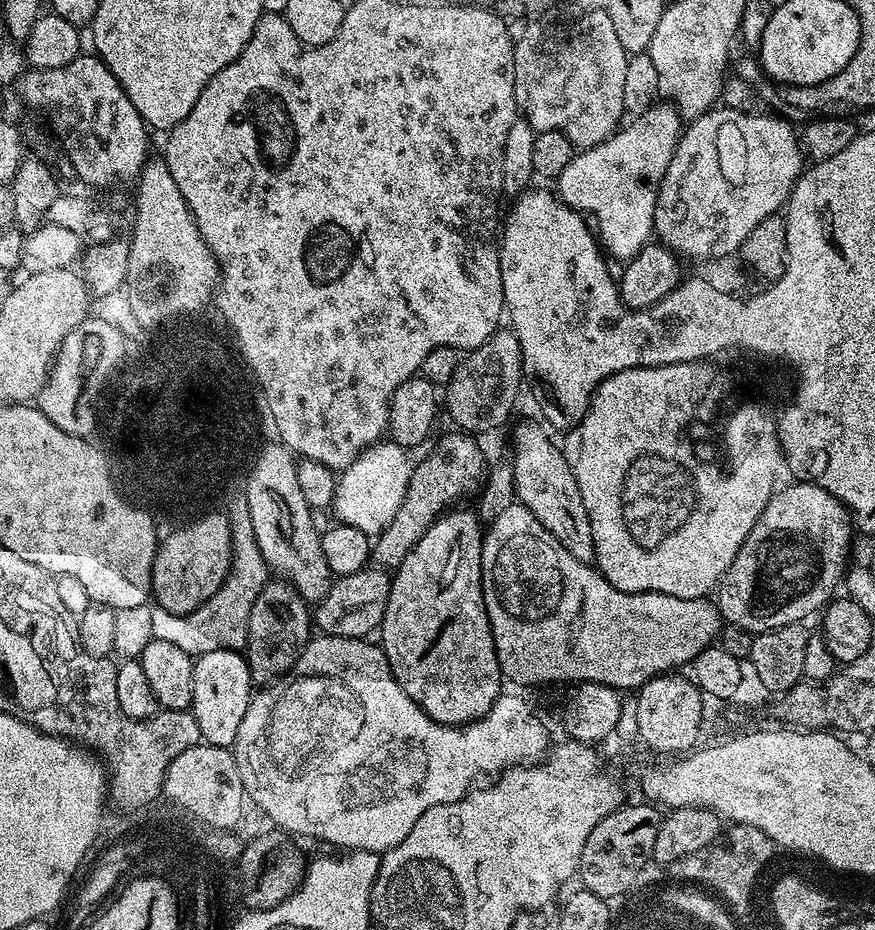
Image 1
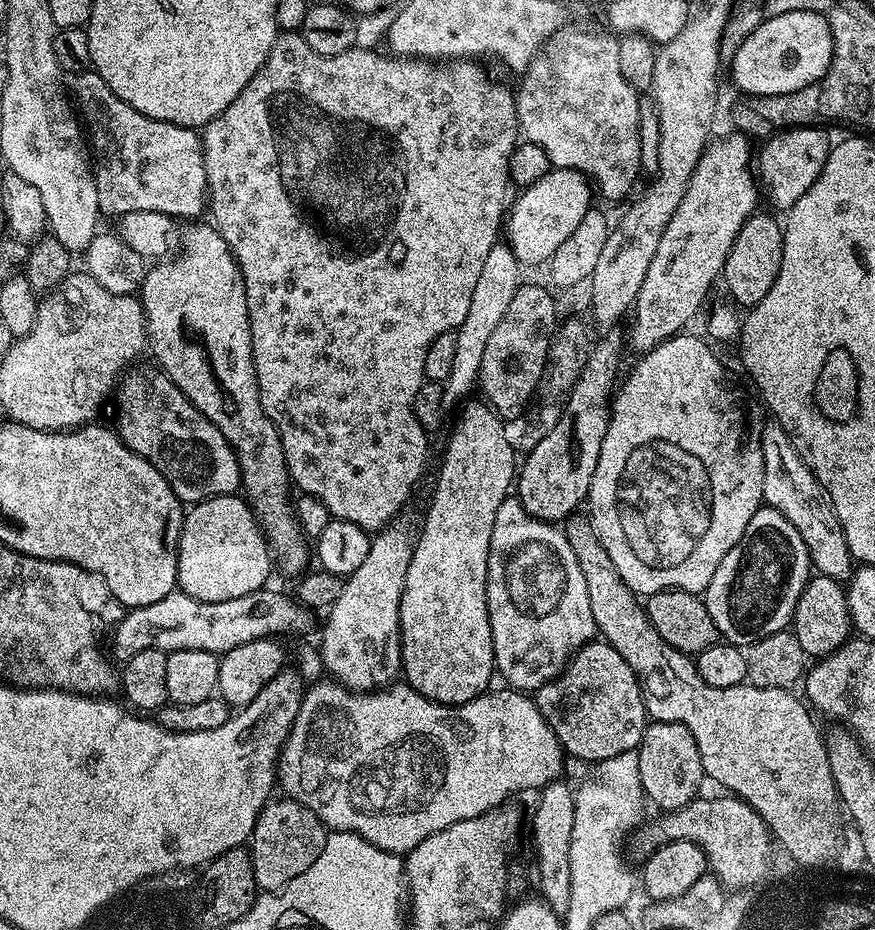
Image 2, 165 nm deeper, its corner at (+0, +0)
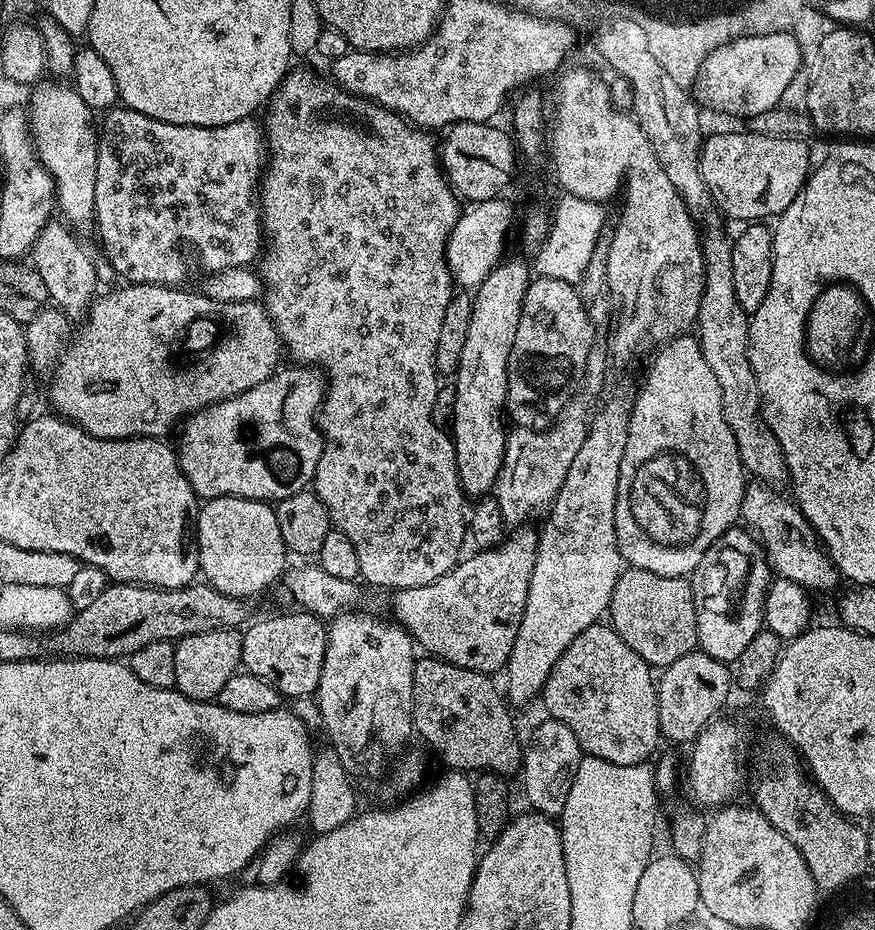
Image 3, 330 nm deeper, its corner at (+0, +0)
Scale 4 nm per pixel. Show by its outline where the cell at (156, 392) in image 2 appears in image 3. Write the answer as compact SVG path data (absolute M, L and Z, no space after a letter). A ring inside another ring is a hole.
M281 367L266 382L229 400L219 400L183 421L180 448L178 444L180 469L201 501L237 496L279 502L311 485L324 449L318 413L326 380L315 367L291 367Z

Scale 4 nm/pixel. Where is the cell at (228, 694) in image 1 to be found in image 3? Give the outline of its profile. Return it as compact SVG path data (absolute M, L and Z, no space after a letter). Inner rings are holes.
M291 610L285 616L268 616L265 620L257 619L243 629L242 658L243 671L254 674L266 682L270 682L279 690L281 697L308 698L313 695L322 678L322 662L326 658L328 645L328 629L325 621L311 612Z

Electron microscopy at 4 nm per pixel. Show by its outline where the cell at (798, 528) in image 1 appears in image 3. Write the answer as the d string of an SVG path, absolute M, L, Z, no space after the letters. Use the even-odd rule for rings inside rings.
M733 526L716 539L710 550L690 574L694 606L698 618L699 651L725 662L736 662L750 640L761 632L764 599L774 573L768 557L751 531L739 532Z

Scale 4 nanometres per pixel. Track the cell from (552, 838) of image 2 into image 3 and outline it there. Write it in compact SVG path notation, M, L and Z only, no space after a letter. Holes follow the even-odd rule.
M547 718L537 724L529 733L530 740L523 747L521 773L524 776L526 798L535 813L556 818L565 809L566 799L569 798L573 786L574 775L583 760L583 752L578 744L578 738L565 723L560 720Z

